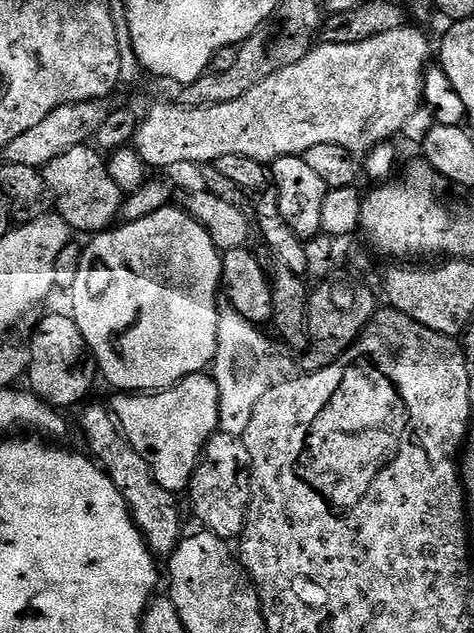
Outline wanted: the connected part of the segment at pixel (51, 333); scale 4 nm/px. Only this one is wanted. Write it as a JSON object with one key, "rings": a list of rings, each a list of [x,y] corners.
{"rings":[[[51,313],[36,327],[35,338],[29,341],[31,361],[25,374],[26,380],[31,380],[30,392],[43,400],[44,405],[60,411],[82,406],[95,385],[95,377],[97,381],[95,357],[85,335],[81,335],[74,316],[64,313]]]}

